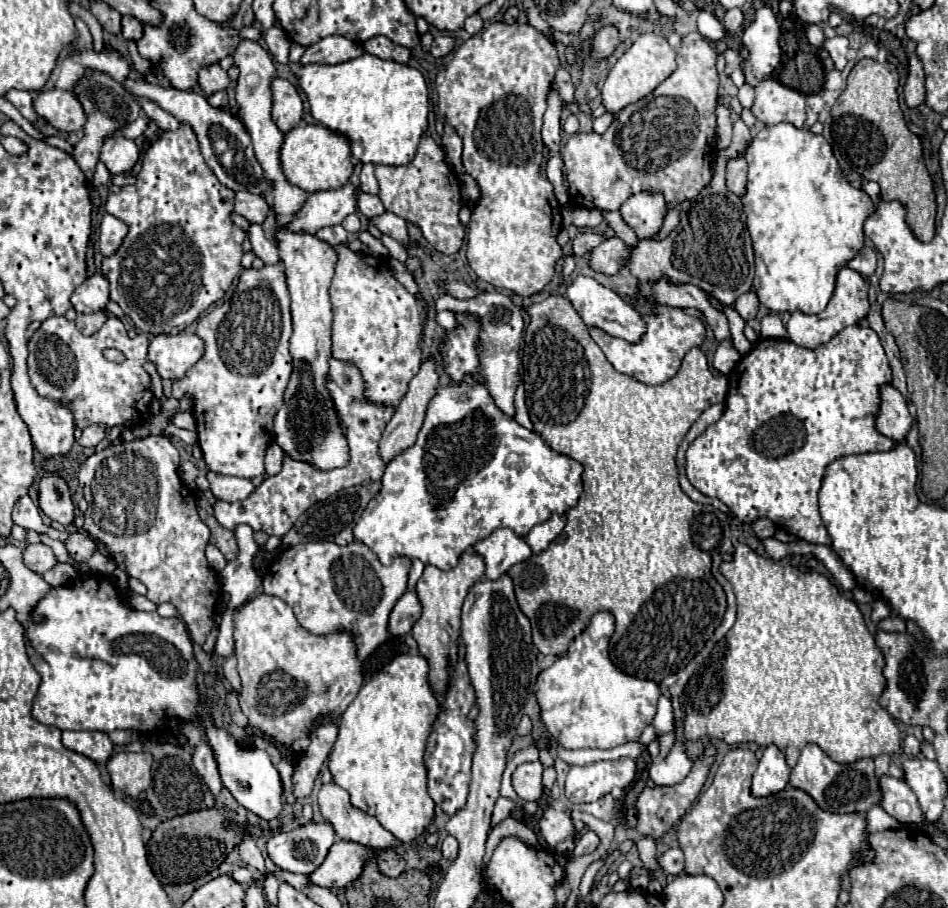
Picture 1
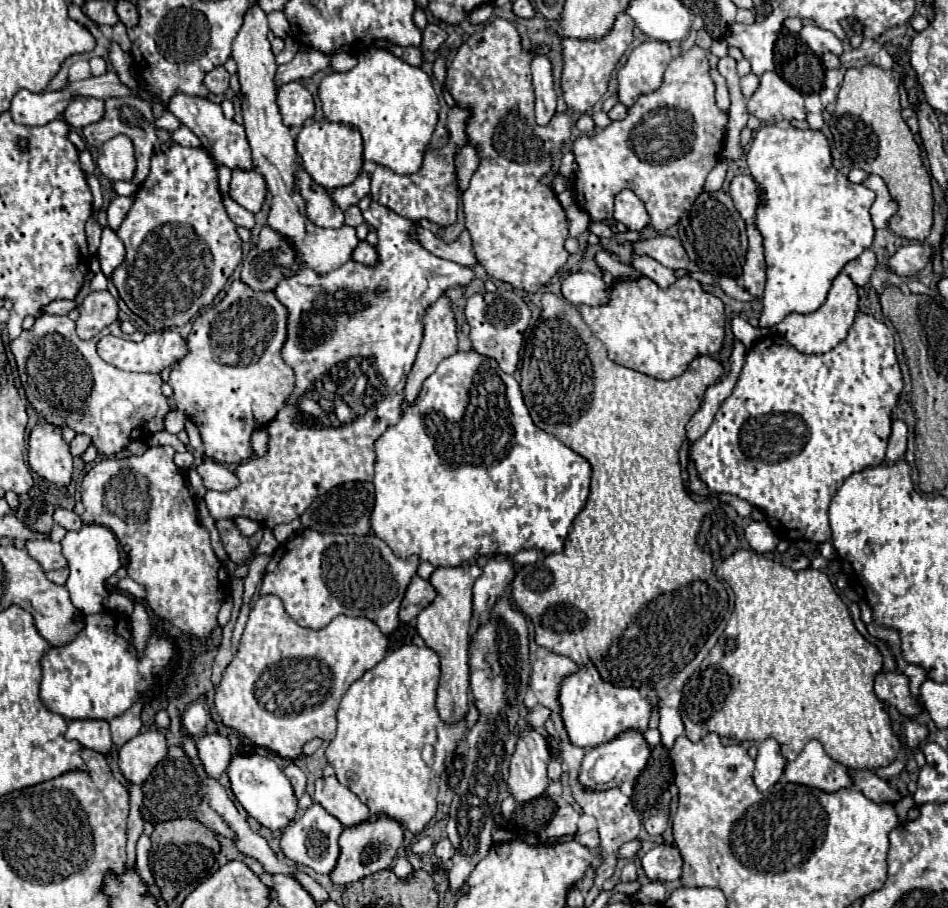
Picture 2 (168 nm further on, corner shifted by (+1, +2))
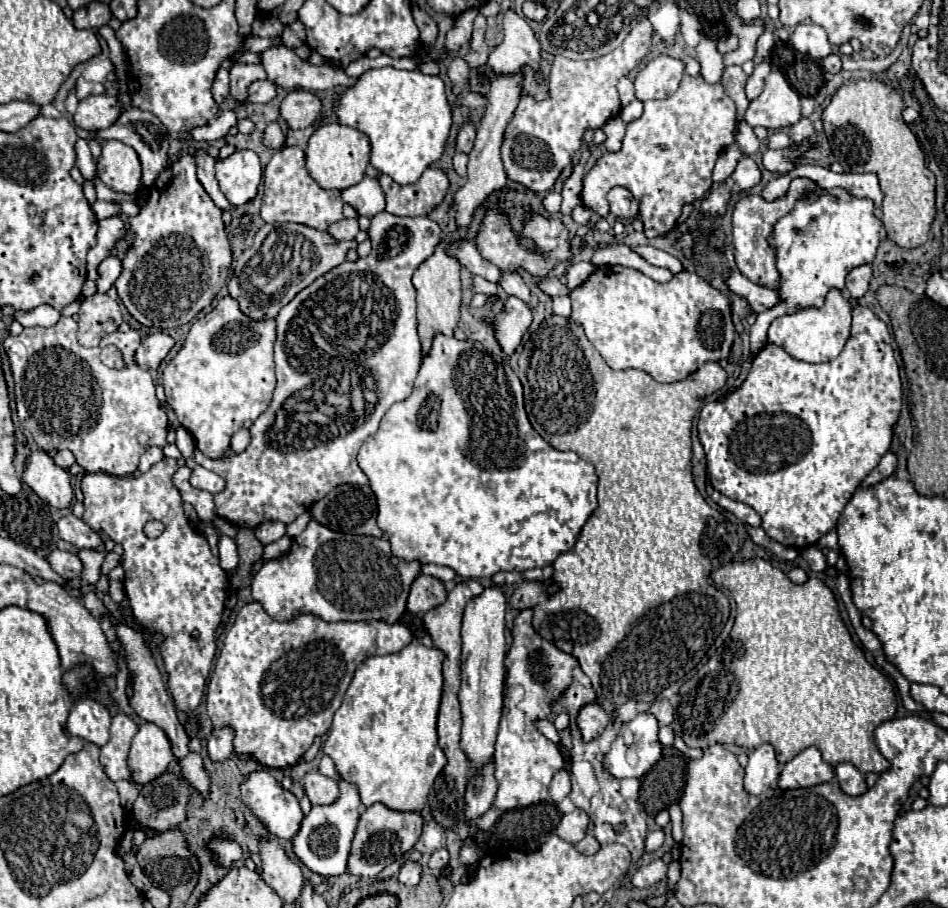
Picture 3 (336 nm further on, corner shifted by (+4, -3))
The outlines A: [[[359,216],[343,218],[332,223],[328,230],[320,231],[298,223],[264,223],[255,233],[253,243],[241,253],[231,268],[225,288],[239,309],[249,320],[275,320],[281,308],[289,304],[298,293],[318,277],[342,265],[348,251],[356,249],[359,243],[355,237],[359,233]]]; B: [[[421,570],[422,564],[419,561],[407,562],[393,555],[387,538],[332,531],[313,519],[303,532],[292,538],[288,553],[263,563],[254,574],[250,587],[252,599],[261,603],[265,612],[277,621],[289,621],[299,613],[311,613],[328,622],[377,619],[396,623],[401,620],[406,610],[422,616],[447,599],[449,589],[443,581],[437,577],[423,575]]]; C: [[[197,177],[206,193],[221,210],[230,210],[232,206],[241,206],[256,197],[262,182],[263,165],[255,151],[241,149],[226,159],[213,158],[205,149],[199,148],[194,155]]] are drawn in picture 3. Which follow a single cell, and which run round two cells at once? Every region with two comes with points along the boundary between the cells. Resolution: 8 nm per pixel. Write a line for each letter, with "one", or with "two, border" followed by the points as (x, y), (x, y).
A: two, border (328, 230), (337, 239), (352, 238), (354, 240)
B: two, border (420, 573), (410, 584), (406, 599), (406, 609)
C: two, border (214, 159), (213, 172), (218, 187), (232, 205)

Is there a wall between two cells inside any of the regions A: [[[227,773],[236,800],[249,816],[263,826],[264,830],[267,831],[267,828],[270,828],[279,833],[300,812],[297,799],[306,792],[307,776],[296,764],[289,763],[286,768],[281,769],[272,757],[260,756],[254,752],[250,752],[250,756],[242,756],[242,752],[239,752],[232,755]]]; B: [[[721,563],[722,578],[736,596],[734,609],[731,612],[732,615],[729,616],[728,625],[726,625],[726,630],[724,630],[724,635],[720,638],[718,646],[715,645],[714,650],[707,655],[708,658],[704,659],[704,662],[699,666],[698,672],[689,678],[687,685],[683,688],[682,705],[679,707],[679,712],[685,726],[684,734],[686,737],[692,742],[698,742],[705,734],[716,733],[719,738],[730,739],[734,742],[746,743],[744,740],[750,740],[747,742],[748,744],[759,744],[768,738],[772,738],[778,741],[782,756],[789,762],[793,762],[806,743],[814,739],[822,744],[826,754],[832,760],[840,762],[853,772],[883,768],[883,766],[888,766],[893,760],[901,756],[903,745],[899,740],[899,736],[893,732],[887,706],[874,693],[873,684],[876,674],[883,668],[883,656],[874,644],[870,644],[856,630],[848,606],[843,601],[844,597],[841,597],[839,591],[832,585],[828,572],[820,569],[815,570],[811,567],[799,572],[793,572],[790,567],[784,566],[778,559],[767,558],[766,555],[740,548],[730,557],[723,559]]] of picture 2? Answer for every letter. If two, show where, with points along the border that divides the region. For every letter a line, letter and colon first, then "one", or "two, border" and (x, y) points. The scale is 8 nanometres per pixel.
A: two, border (283, 769), (283, 773), (290, 782), (296, 799)
B: one

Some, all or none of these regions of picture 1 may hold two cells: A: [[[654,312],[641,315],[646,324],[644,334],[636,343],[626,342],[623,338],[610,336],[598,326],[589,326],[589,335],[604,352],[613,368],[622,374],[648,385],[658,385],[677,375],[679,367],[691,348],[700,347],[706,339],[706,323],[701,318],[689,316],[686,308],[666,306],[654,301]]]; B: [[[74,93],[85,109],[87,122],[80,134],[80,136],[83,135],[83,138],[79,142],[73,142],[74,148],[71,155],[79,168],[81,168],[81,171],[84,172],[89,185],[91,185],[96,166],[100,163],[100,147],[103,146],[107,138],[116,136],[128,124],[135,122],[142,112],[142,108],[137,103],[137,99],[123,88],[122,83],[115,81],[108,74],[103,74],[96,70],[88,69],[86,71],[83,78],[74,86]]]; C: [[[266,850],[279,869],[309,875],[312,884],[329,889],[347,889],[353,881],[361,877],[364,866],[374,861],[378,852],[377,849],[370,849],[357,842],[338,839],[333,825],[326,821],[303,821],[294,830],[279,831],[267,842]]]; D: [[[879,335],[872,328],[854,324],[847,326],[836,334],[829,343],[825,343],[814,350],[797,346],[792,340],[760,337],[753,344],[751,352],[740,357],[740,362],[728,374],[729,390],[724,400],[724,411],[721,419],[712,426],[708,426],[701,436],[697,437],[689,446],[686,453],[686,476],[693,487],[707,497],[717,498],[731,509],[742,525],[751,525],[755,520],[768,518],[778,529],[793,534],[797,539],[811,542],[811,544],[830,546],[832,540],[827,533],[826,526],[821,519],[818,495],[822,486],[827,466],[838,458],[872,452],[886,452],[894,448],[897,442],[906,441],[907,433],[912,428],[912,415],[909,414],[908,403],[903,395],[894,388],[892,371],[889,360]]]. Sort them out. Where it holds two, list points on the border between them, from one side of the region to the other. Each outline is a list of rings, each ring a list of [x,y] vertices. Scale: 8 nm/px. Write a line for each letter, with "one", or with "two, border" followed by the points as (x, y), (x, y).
A: one
B: one
C: two, border (337, 838), (330, 846), (324, 860), (309, 875)
D: two, border (890, 383), (885, 383), (881, 387), (875, 426), (880, 433), (896, 442)

